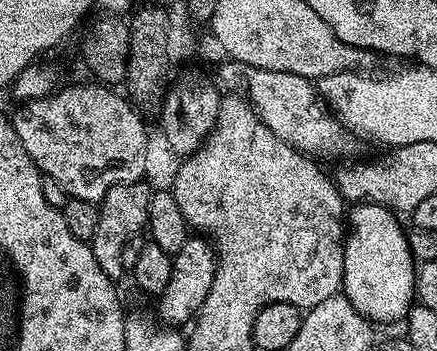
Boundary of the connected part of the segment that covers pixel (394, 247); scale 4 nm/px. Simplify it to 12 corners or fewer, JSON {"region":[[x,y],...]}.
{"region":[[355,204],[342,297],[372,324],[402,323],[417,259],[384,206]]}

